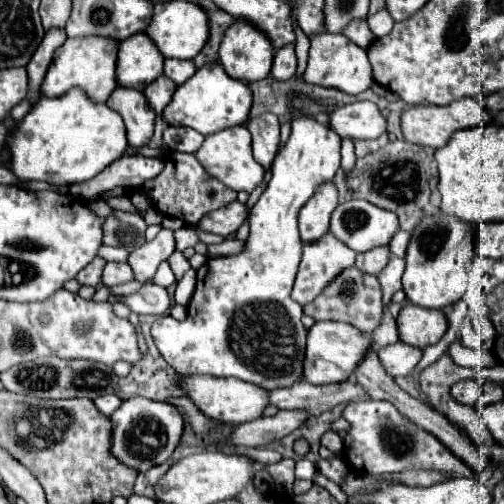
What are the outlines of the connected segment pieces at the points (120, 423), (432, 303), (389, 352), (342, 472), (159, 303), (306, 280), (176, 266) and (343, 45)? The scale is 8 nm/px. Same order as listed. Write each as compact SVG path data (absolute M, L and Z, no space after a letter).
M132 397L122 401L122 405L110 415L112 421L112 447L110 447L110 455L118 461L122 461L126 467L134 469L134 471L148 471L150 467L162 465L164 461L170 459L170 453L176 449L180 435L184 431L184 421L182 415L178 413L178 409L170 403L158 403L158 401L150 401L144 397Z
M446 213L422 217L414 227L406 249L406 271L402 275L402 287L408 301L428 309L442 309L458 301L466 291L468 263L474 255L474 227L470 223Z
M398 341L394 345L386 345L386 347L378 349L378 357L380 357L380 363L384 365L384 369L392 377L400 377L400 375L408 375L416 367L416 363L422 357L422 349Z
M340 457L320 459L320 461L316 463L316 469L318 469L318 473L322 473L324 477L328 477L330 481L334 481L334 483L338 483L338 485L344 483L344 479L346 479L346 475L348 475L348 471L350 471L348 465L346 465L346 461L340 459Z
M144 283L136 293L132 295L120 295L118 297L120 303L124 303L132 313L144 315L164 315L170 309L170 299L164 287L152 285L152 283Z
M328 233L322 241L316 241L316 245L304 245L292 299L300 305L312 303L332 279L354 265L354 257L356 253L352 249L346 249L346 245L334 241Z
M174 251L174 253L168 257L168 263L170 263L170 267L172 267L172 271L174 271L176 279L180 279L180 277L190 269L188 259L186 259L180 251Z
M314 33L310 35L310 57L308 57L308 67L302 79L310 85L320 85L320 87L332 87L338 91L344 91L346 95L358 95L374 83L372 79L372 69L370 61L366 55L366 49L354 45L350 39L344 35L330 35L330 33Z

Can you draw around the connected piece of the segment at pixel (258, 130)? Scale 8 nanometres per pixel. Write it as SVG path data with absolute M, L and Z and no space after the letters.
M264 113L248 121L248 131L252 133L254 159L268 171L280 145L280 123L272 113Z

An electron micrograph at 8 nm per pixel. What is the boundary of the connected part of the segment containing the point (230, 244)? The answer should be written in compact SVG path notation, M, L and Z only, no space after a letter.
M226 239L222 243L216 245L208 245L208 257L224 257L224 255L234 255L238 251L242 251L244 241L236 241L236 239Z

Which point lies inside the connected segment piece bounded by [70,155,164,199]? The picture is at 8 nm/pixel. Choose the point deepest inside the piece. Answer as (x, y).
(128, 171)

